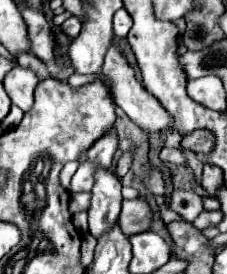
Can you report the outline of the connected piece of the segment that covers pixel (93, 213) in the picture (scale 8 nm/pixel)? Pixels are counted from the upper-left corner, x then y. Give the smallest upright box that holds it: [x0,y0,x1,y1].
[88,171,122,237]

